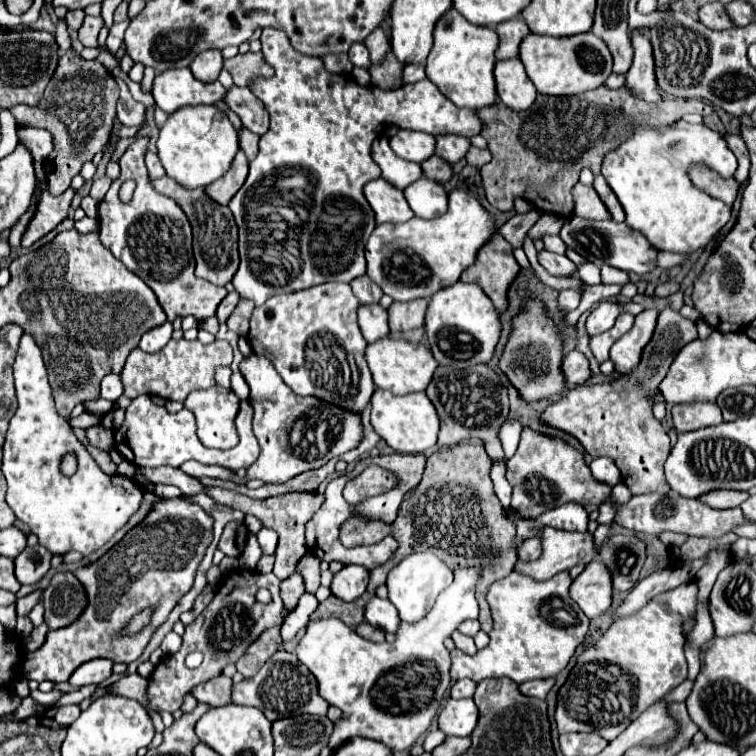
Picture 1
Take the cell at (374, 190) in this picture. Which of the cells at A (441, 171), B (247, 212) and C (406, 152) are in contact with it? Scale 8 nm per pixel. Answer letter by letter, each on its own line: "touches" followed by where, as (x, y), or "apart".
A: apart
B: touches (367, 199)
C: apart

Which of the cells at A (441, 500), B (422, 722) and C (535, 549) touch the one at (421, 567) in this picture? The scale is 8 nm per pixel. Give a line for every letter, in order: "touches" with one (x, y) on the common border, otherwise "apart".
A: touches (420, 551)
B: touches (433, 603)
C: apart

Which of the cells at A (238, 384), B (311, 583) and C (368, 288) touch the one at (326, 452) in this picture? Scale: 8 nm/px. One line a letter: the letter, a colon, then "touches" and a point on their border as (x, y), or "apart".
A: touches (245, 382)
B: apart
C: apart

